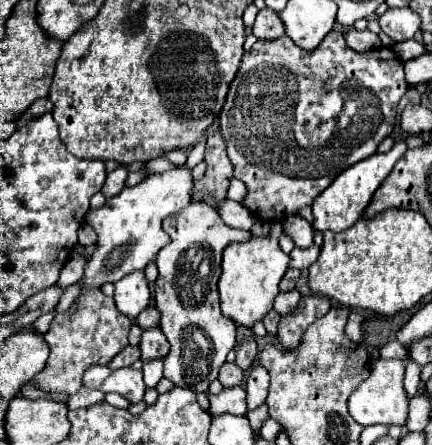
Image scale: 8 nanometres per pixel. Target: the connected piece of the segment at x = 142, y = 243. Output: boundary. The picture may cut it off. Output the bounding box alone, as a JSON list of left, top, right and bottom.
[80,167,194,289]

